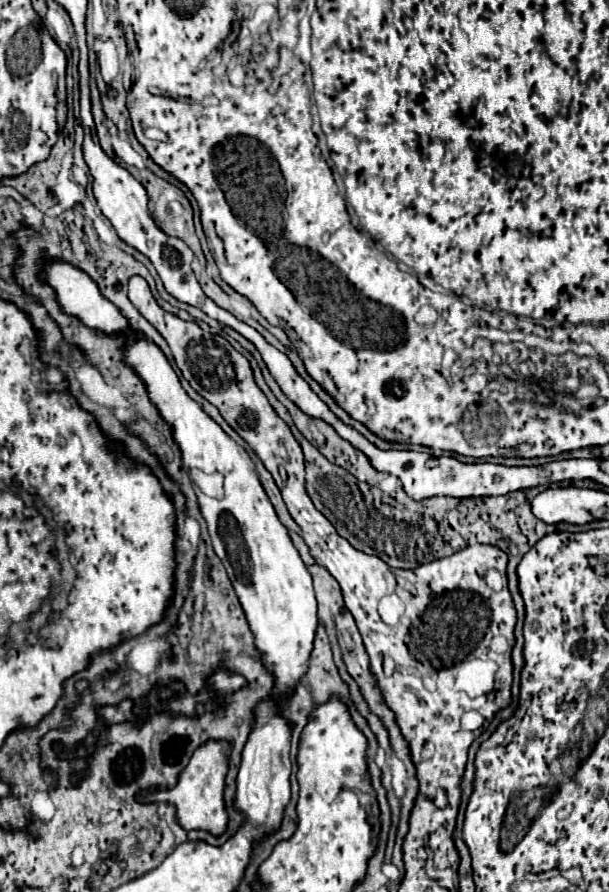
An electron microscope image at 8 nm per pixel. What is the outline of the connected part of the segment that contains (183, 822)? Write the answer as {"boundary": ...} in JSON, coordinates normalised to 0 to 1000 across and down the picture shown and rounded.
{"boundary":[[[337,831],[337,835],[323,837],[323,844],[317,844],[310,858],[297,864],[297,871],[291,873],[291,880],[284,885],[232,885],[225,889],[225,898],[235,902],[245,900],[281,900],[287,905],[291,923],[304,929],[333,929],[346,936],[366,936],[373,932],[373,907],[369,907],[369,871],[376,864],[376,844],[379,835],[376,831]]]}

